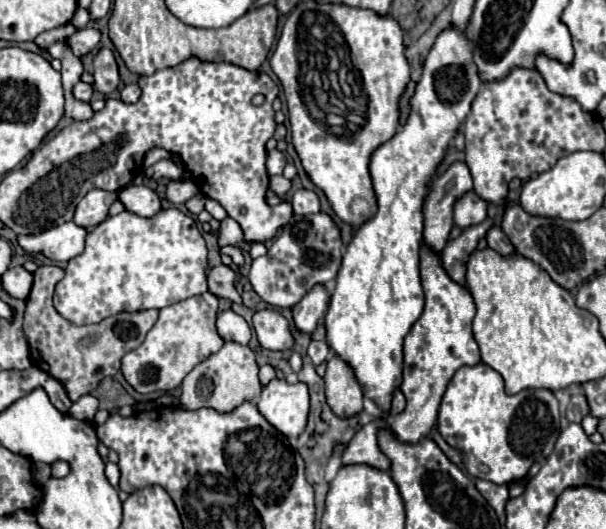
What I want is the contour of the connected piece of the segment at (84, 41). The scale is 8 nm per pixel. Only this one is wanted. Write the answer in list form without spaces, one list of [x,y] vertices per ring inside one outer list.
[[[85,27],[85,29],[77,29],[69,39],[67,39],[67,45],[71,47],[73,55],[77,57],[83,57],[87,55],[89,51],[97,49],[101,41],[101,31],[97,27]]]

